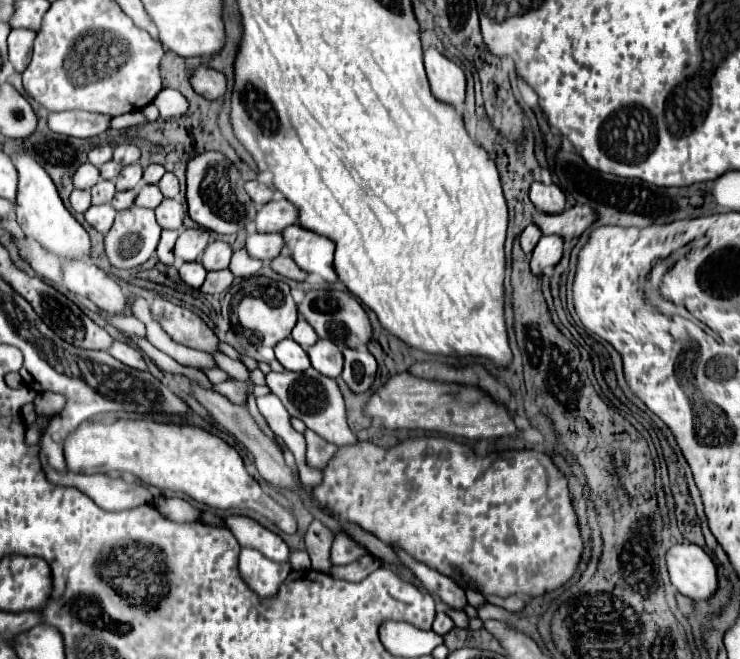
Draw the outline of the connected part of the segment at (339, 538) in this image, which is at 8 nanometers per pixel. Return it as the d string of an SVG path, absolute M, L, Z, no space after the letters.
M335 535L335 541L333 541L333 547L331 547L331 563L333 565L347 565L351 561L355 561L357 557L365 555L367 551L363 551L359 545L355 545L349 537L345 535Z

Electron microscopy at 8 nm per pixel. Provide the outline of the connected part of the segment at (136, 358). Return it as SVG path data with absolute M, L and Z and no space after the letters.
M115 341L115 343L111 345L109 353L111 353L117 361L121 361L123 365L127 365L127 367L133 367L133 369L139 369L139 371L145 371L145 369L147 369L143 355L141 355L135 347L131 347L131 345L123 343L123 341Z

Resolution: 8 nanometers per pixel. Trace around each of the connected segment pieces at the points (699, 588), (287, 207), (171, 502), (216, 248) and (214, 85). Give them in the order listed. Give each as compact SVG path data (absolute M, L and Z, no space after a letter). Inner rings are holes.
M673 545L667 551L667 569L675 589L693 601L707 601L717 591L717 567L699 545Z
M287 199L269 201L257 211L255 223L259 233L283 233L289 225L297 223L297 209Z
M157 497L153 505L167 515L173 521L197 521L199 519L199 509L195 509L191 503L179 497Z
M213 241L207 245L207 249L203 251L203 257L201 257L201 265L207 269L207 271L217 271L217 269L225 269L229 267L229 261L231 261L231 245L225 243L225 241Z
M201 65L201 67L197 67L193 71L191 85L205 99L219 99L227 91L227 79L225 79L225 75L221 71L209 69L205 65Z

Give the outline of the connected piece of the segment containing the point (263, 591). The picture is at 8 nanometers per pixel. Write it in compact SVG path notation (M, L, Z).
M241 549L239 555L239 571L245 583L259 593L259 597L271 597L279 589L279 585L285 581L285 577L291 571L291 563L277 563L267 557L263 557L255 549Z

